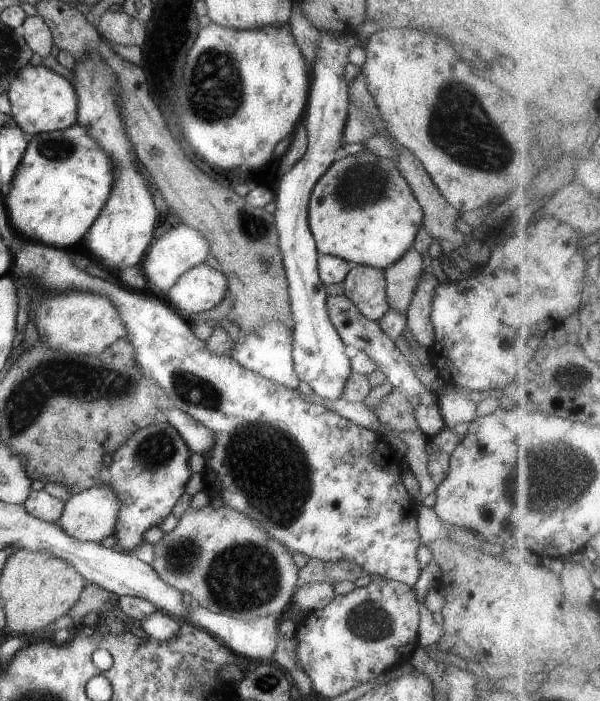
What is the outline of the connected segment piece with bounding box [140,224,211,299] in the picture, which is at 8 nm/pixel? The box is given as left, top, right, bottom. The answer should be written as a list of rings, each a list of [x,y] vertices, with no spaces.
[[[181,224],[168,230],[164,236],[156,240],[156,244],[148,250],[140,264],[142,272],[148,278],[148,286],[152,286],[154,294],[160,294],[160,298],[165,299],[166,294],[174,283],[182,276],[182,273],[190,268],[206,263],[206,258],[211,254],[211,246],[202,233],[191,226]]]

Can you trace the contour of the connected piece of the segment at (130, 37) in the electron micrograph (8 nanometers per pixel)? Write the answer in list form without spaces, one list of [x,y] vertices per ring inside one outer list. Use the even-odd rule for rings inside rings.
[[[107,10],[98,22],[98,31],[102,38],[110,43],[132,46],[144,46],[146,28],[135,18],[124,11],[111,12]]]

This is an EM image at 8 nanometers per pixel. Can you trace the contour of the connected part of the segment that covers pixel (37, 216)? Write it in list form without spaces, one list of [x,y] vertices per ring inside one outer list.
[[[78,123],[64,130],[45,132],[29,138],[11,186],[2,193],[3,206],[11,230],[30,242],[70,250],[80,246],[88,229],[108,200],[114,182],[113,161]]]

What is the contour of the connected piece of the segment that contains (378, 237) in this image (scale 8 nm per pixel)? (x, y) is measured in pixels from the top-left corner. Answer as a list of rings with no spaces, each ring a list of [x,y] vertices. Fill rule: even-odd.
[[[361,152],[334,161],[312,189],[308,208],[308,224],[322,255],[337,256],[345,261],[384,270],[400,260],[413,246],[419,226],[423,224],[423,210],[409,184],[392,159]]]

